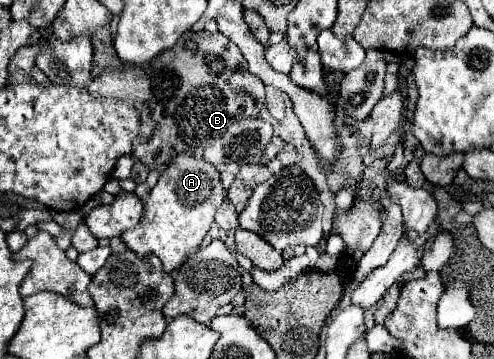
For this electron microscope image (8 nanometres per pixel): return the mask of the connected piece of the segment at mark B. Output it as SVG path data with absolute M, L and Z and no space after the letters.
M188 30L180 36L174 48L158 54L148 64L128 64L120 74L100 74L100 78L94 78L88 84L88 91L105 97L132 100L134 108L140 114L140 132L134 138L132 156L144 162L148 168L160 168L166 160L172 160L178 154L206 158L218 168L244 156L260 156L272 138L272 124L258 120L258 114L264 106L264 84L248 72L248 66L244 62L246 60L240 48L232 44L224 34Z

